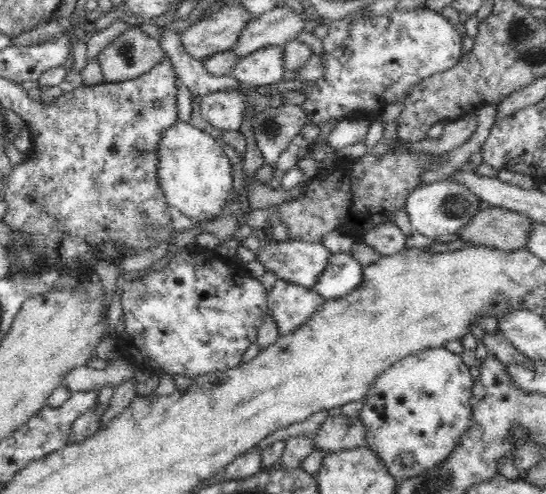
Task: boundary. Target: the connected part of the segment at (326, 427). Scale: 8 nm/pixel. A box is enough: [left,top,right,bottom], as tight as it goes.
[313,414,367,453]

